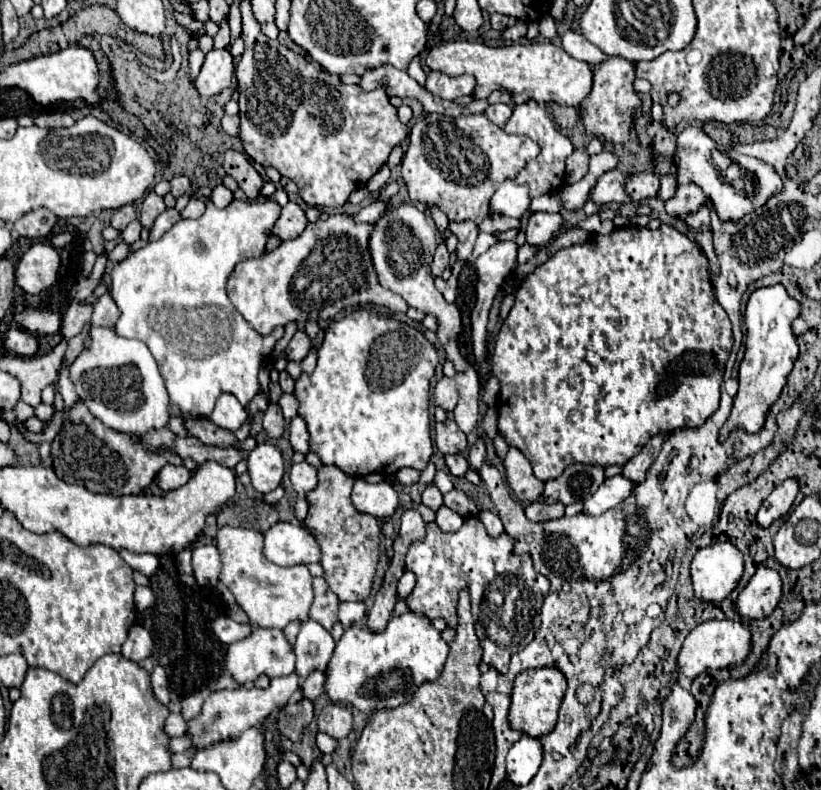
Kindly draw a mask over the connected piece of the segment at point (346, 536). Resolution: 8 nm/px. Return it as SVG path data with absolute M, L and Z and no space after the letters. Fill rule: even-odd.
M322 466L318 470L318 486L310 492L310 510L304 520L310 534L316 538L322 550L324 580L338 600L366 600L372 590L378 554L380 554L380 524L374 516L360 514L350 504L354 478L346 476L340 468Z

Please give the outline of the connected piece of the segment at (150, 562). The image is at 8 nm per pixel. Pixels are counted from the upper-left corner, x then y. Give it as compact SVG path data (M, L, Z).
M124 548L118 550L118 554L126 560L126 564L132 570L140 570L146 576L152 576L158 570L158 556L154 556L154 554L136 554L136 552L130 552Z

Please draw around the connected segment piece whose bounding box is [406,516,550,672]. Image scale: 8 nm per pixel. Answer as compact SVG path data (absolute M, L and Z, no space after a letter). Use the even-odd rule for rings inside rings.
M470 516L464 520L458 532L442 532L436 522L428 522L426 540L414 542L406 554L406 570L416 574L414 592L406 600L408 608L412 612L424 612L424 616L442 616L446 620L448 600L456 600L458 588L468 586L472 596L472 614L476 620L476 634L484 648L484 662L488 666L494 666L498 672L506 672L510 656L534 640L534 632L540 626L538 608L542 606L542 596L548 592L546 588L550 588L548 578L544 578L534 570L530 556L516 556L512 552L512 544L514 540L510 540L510 536L506 534L500 534L498 538L488 536L484 524L478 518Z

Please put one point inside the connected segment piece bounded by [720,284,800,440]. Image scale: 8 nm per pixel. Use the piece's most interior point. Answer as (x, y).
(771, 350)

